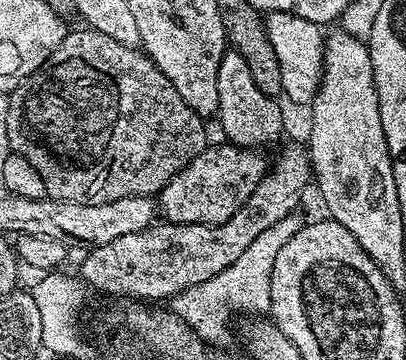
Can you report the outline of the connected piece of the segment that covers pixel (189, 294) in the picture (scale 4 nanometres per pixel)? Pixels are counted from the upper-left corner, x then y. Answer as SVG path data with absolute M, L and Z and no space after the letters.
M294 212L285 216L283 220L274 224L271 228L257 236L255 240L245 249L240 257L229 268L225 268L223 272L219 272L212 279L205 280L204 283L193 284L185 288L179 294L170 299L169 309L172 314L178 314L181 321L186 322L192 327L196 334L208 344L219 344L219 341L227 334L227 325L231 322L231 306L235 310L255 310L251 312L267 312L271 309L271 277L273 276L273 260L277 256L277 252L281 252L281 248L285 248L285 244L289 244L289 240L293 240L293 236L297 236L297 232L305 225L305 218L302 218L299 212Z

